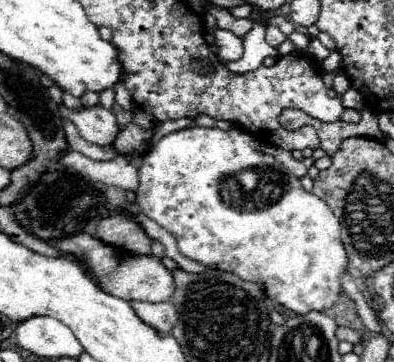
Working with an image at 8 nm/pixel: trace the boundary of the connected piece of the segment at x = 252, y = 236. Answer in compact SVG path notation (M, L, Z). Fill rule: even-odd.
M184 128L178 132L172 132L168 136L164 136L160 142L156 142L144 156L142 156L142 164L140 164L140 188L136 192L136 202L138 202L138 210L142 210L150 220L158 222L160 226L164 226L178 244L178 250L190 258L196 260L208 268L216 268L216 270L224 270L224 272L232 272L236 276L240 276L242 280L248 282L256 282L262 286L264 294L282 304L284 308L296 312L296 314L308 314L312 310L316 312L324 312L328 308L332 308L338 302L338 296L342 294L342 284L340 284L340 276L346 270L348 264L348 256L344 252L342 240L340 240L340 222L336 220L334 212L328 208L328 204L324 200L320 200L318 196L314 196L312 192L306 192L300 184L298 178L294 178L278 160L274 160L272 156L264 154L260 150L260 142L256 136L252 136L246 130L234 128L234 130L220 130L220 128Z

